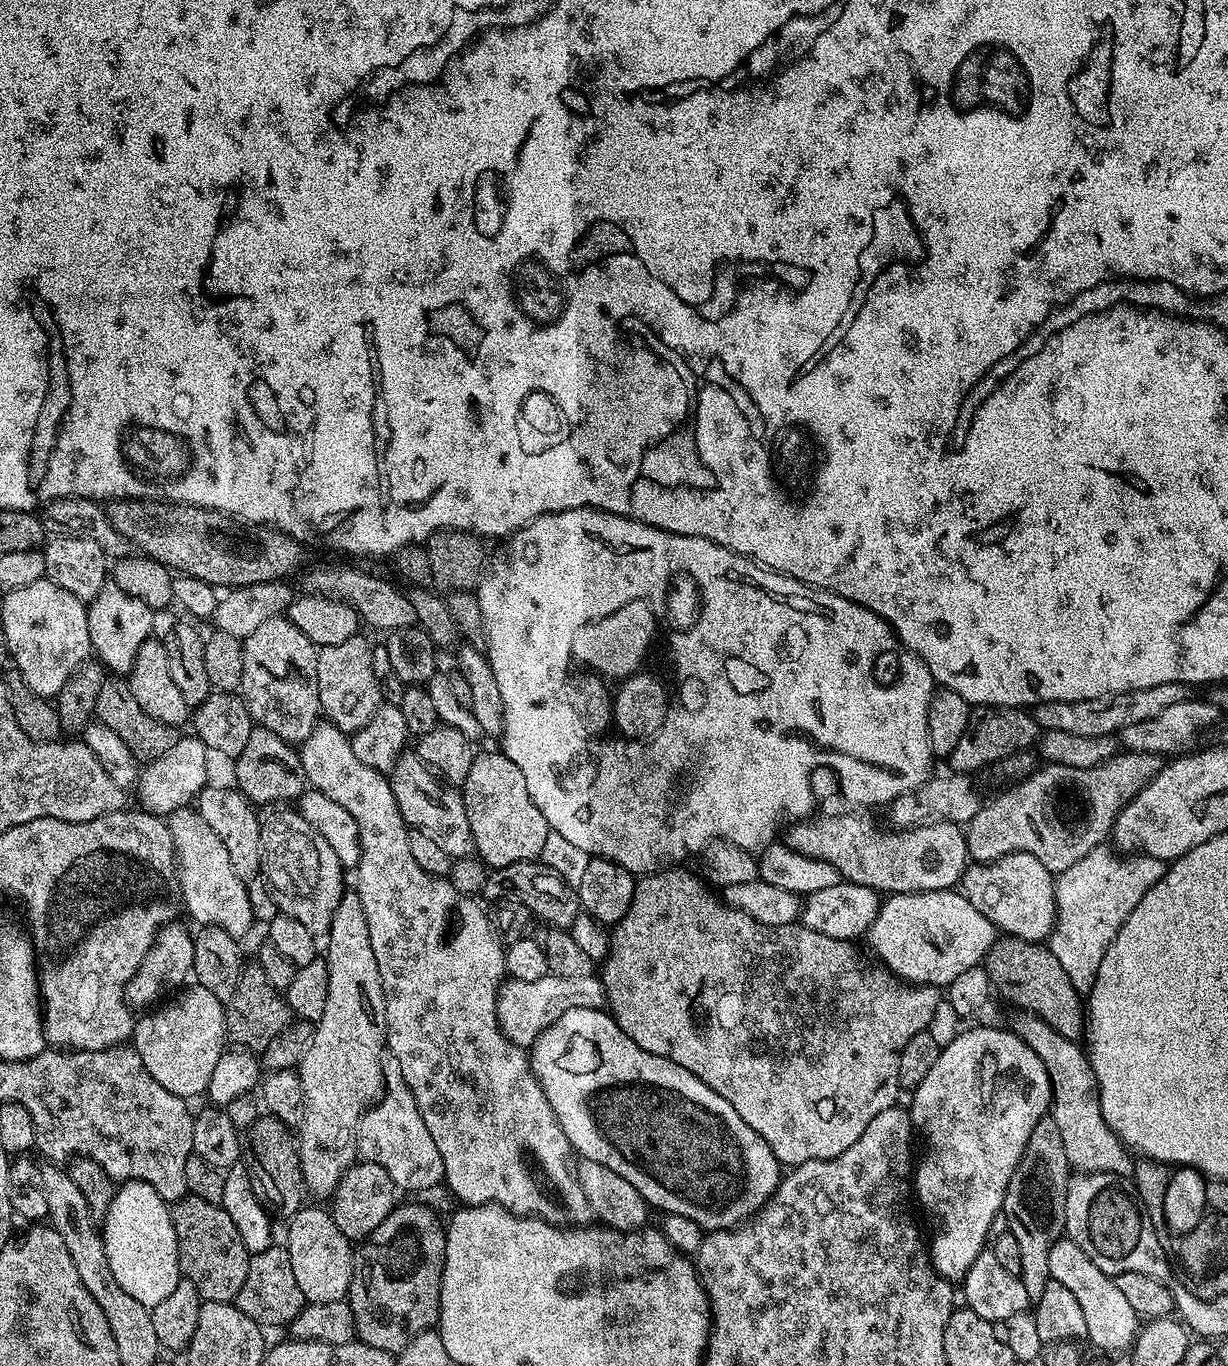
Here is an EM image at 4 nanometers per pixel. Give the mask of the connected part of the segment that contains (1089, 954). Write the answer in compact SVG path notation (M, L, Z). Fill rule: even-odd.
M1104 844L1096 847L1055 877L1057 921L1048 947L1081 994L1092 988L1098 966L1123 922L1145 897L1146 891L1164 877L1167 868L1165 861L1153 856L1137 853L1116 857L1107 848Z

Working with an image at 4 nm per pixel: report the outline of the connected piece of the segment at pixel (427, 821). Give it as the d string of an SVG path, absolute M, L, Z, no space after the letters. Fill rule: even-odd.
M405 751L390 773L392 793L398 802L398 810L409 828L430 834L434 843L453 858L473 855L476 843L470 834L470 822L466 818L464 797L455 787L441 782L436 773L422 763L415 751Z

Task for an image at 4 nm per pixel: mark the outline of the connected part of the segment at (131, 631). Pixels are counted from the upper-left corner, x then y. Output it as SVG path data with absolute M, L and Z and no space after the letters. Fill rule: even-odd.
M111 582L105 583L100 593L87 605L87 609L88 625L90 626L90 642L92 643L95 659L103 664L109 673L127 674L131 672L134 666L134 658L138 654L142 642L146 642L153 635L151 620L154 609L146 606L146 602L142 602L138 598L126 594L126 590L122 590Z

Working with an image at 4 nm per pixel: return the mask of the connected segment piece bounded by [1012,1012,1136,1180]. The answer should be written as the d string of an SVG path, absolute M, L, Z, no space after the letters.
M1028 1012L1023 1013L1012 1030L1040 1058L1050 1074L1052 1086L1052 1106L1050 1118L1058 1128L1065 1147L1069 1167L1079 1173L1113 1172L1121 1179L1131 1179L1135 1171L1135 1161L1131 1153L1106 1126L1102 1118L1100 1096L1097 1094L1097 1080L1085 1049L1075 1040L1062 1037L1051 1024Z

